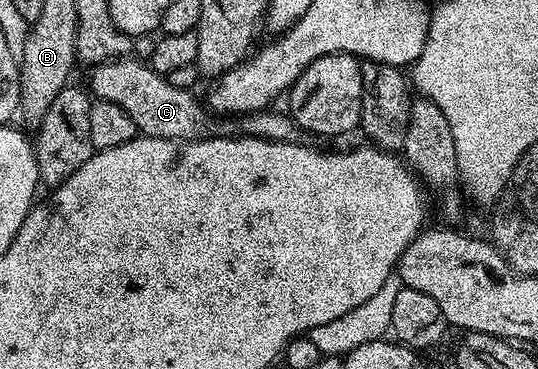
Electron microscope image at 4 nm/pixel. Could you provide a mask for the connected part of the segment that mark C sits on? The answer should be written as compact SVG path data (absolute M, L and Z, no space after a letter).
M128 56L117 61L105 61L102 65L93 66L89 73L89 92L99 101L124 107L124 111L132 115L132 123L136 123L141 136L173 141L197 141L212 132L221 136L231 136L235 132L235 122L230 119L221 120L223 122L212 129L213 118L203 102L201 105L189 89L172 87L170 81L163 74L151 69L145 60Z

